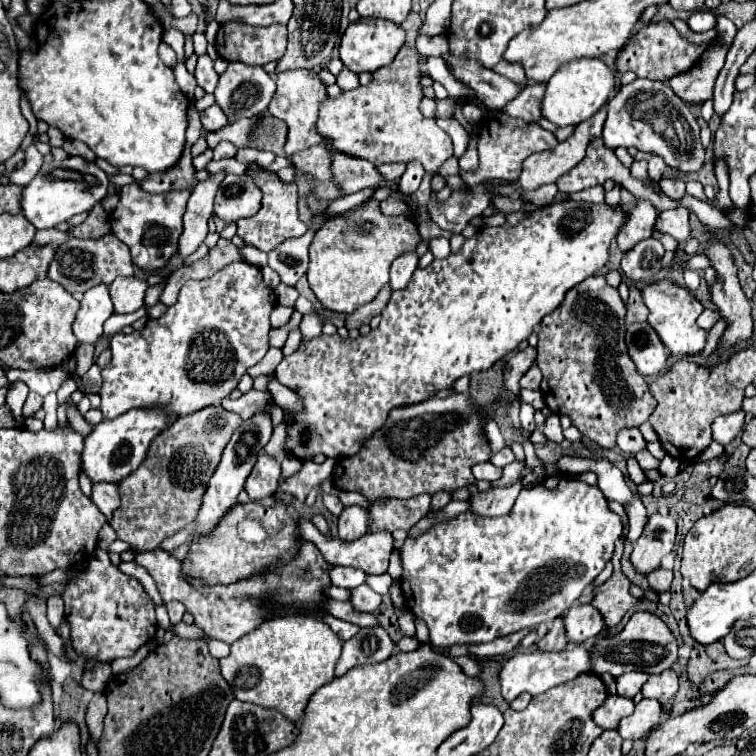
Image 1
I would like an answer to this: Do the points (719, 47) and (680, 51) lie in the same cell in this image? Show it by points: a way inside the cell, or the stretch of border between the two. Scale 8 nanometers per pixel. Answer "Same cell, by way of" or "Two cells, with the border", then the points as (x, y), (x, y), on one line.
Two cells, with the border (667, 81), (696, 64), (700, 54), (706, 50), (707, 45)

